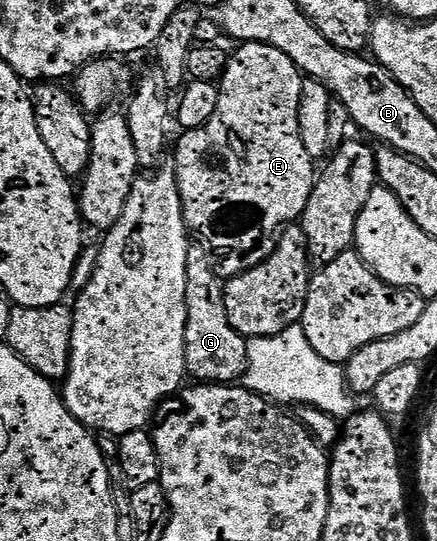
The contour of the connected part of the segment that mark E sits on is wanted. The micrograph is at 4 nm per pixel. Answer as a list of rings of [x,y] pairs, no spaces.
[[[247,41],[236,48],[225,62],[215,115],[211,115],[203,127],[184,130],[177,141],[175,172],[185,227],[190,234],[197,236],[198,233],[202,237],[198,238],[210,250],[233,245],[236,241],[241,245],[261,241],[265,233],[276,234],[282,227],[296,222],[307,207],[307,199],[311,199],[315,180],[315,158],[307,155],[307,147],[303,147],[303,139],[299,139],[301,70],[279,51],[279,47]]]

